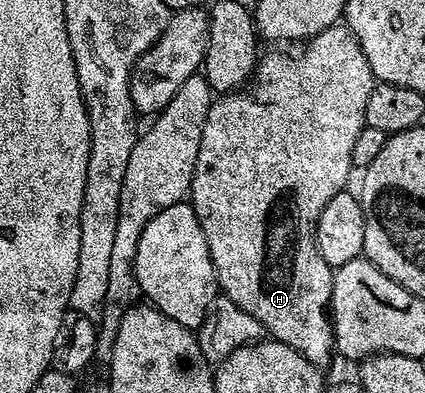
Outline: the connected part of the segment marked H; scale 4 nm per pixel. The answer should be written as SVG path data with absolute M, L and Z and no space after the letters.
M337 24L318 32L318 36L307 39L306 47L301 54L291 58L288 54L268 54L256 63L256 73L243 88L231 92L224 92L213 101L202 128L201 147L198 149L197 164L194 165L193 182L190 191L190 201L194 212L198 216L198 224L202 224L202 232L206 236L206 244L210 248L210 260L216 269L216 284L223 297L234 300L242 312L250 312L258 324L264 326L265 331L275 341L294 348L310 364L317 368L324 368L331 358L334 358L334 339L332 323L330 321L330 296L332 295L333 267L322 260L316 247L316 221L322 214L322 208L330 204L330 196L338 196L338 192L349 185L348 173L354 170L352 157L354 144L358 141L358 132L364 127L366 116L366 100L370 100L370 92L374 85L372 69L366 64L366 55L362 53L362 44L350 32L350 28Z

